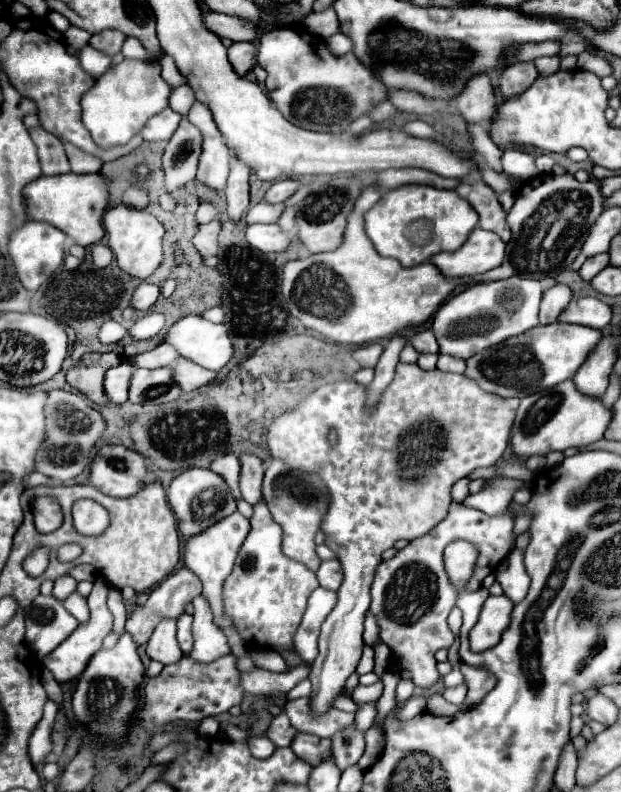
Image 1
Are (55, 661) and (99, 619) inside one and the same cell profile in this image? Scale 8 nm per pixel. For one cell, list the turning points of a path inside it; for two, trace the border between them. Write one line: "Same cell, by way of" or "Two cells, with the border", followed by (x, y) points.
Same cell, by way of (62, 666), (67, 649)

